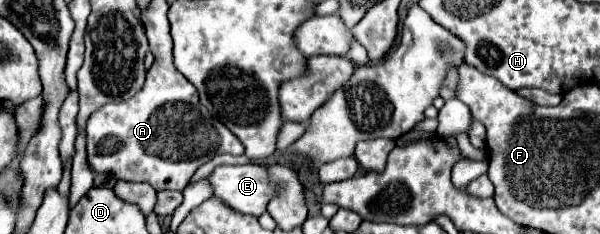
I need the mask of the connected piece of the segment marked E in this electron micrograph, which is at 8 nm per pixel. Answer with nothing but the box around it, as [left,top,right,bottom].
[209,164,277,216]

